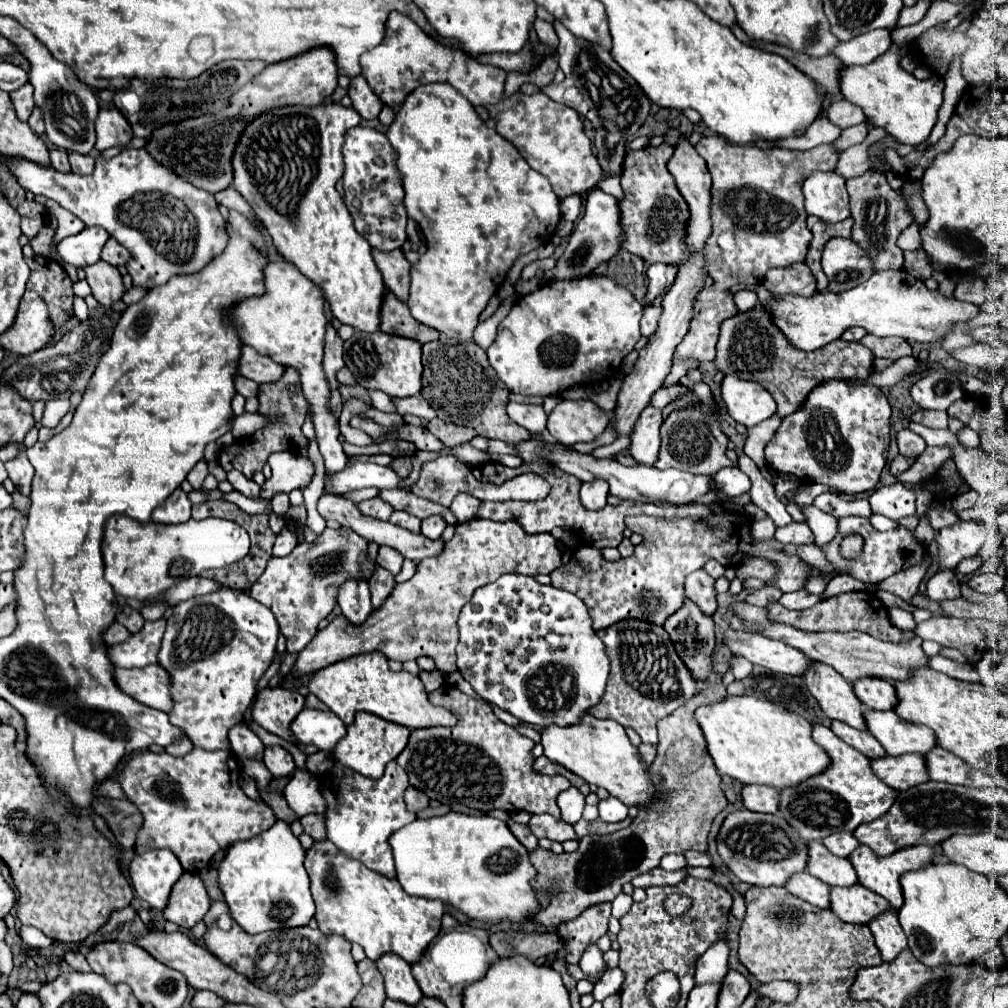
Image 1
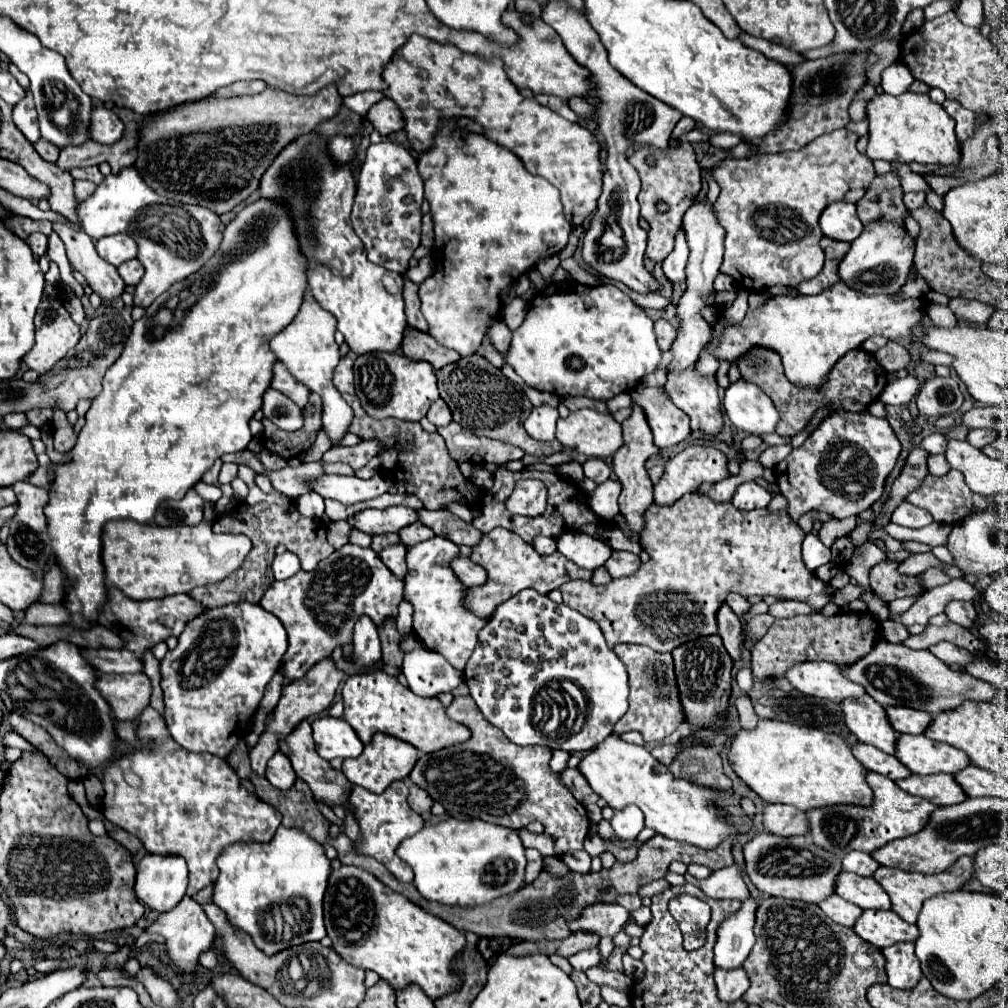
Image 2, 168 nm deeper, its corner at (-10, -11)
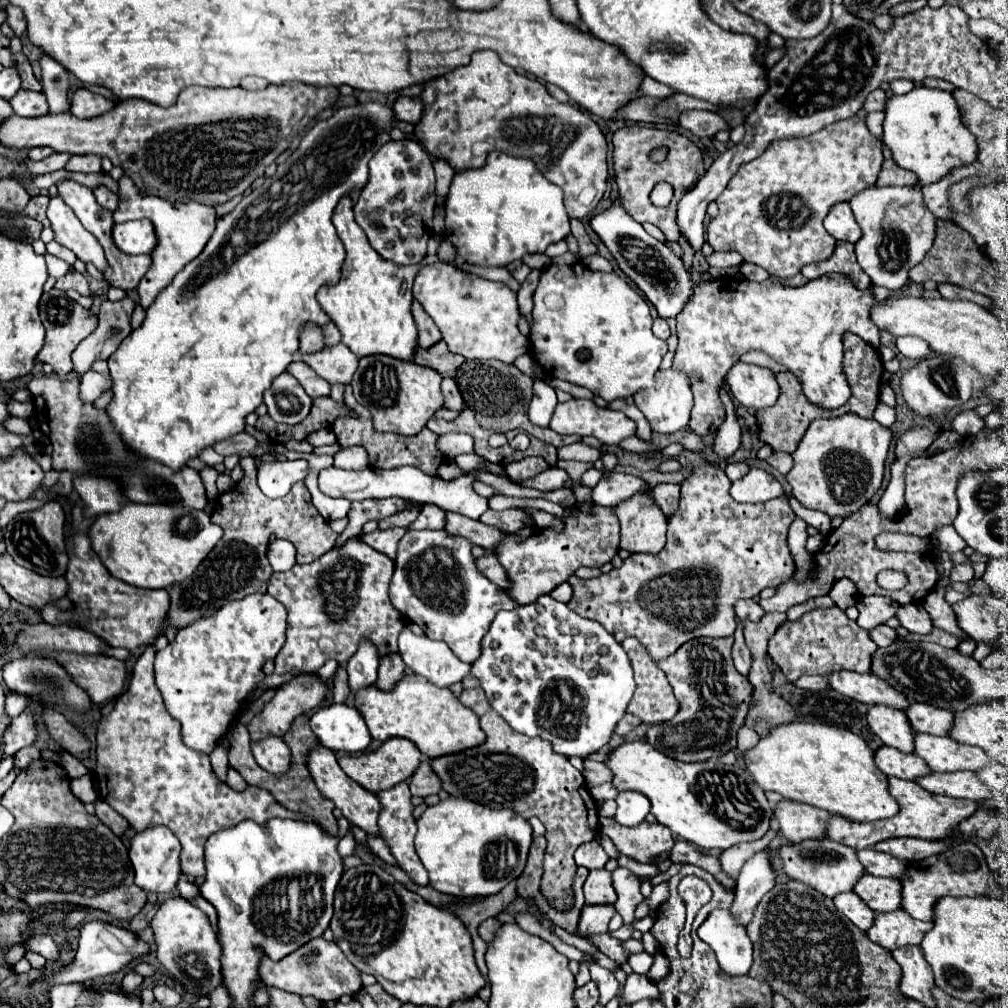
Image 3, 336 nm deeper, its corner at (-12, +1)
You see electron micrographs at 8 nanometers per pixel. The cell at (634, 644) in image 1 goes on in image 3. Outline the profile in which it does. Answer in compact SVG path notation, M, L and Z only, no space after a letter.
M628 636L624 638L622 642L630 662L632 662L632 668L634 668L634 680L636 680L636 692L628 704L628 712L638 716L644 724L660 724L660 722L668 722L676 716L678 712L678 700L674 698L674 692L672 692L672 686L668 684L664 672L660 670L658 662L652 660L652 656L648 656L648 650L644 648L644 644L640 644L640 640L636 640L634 636Z

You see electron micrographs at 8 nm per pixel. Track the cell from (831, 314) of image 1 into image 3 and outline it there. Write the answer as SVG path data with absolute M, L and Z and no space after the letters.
M824 274L816 280L810 280L804 286L782 286L778 282L738 282L734 278L718 278L714 284L696 286L692 300L682 308L680 316L676 316L678 326L678 348L674 354L672 370L684 372L690 380L690 388L694 392L694 410L690 418L690 430L704 436L712 434L726 420L724 404L718 396L718 388L722 386L724 374L740 360L742 354L750 350L762 350L772 356L778 364L786 366L802 384L804 396L820 406L820 408L840 408L848 396L850 388L846 378L842 378L842 336L844 332L858 334L875 348L880 345L880 337L874 337L874 324L870 320L870 310L878 304L872 296L872 286L860 290L852 284L844 274Z

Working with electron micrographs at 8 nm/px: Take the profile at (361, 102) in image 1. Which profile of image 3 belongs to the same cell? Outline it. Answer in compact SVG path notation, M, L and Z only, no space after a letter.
M400 96L394 104L392 104L394 116L402 122L410 122L416 124L420 120L422 114L422 100L420 98L408 98L408 96Z

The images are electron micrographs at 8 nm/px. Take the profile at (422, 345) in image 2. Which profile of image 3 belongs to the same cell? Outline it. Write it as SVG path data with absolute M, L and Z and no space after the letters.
M440 340L432 348L420 348L418 346L416 352L414 352L414 362L420 364L420 366L434 368L434 370L438 370L440 374L446 376L448 372L456 370L464 362L464 358L448 352L448 346L444 344L444 340Z

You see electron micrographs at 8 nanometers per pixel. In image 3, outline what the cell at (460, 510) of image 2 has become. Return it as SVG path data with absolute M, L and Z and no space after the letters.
M384 498L384 500L362 500L362 502L352 502L352 508L348 512L348 528L338 536L336 544L344 544L348 538L354 538L362 532L362 526L370 520L384 520L388 516L394 516L398 512L408 510L410 506L422 506L410 500L400 500L400 498Z

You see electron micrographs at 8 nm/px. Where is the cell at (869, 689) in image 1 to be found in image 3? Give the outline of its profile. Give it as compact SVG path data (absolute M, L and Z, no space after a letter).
M912 702L906 710L906 716L914 728L914 732L926 732L934 736L946 736L952 726L952 712L944 708L936 708L932 704Z

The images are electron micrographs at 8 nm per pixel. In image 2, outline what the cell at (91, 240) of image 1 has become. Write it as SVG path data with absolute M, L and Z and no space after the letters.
M114 234L114 236L108 236L108 238L100 238L96 242L96 250L98 250L100 258L104 258L108 264L120 266L122 262L136 258L138 244L128 234Z

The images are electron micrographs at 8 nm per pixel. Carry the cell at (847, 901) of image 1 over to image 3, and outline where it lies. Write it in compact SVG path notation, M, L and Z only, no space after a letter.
M906 910L896 912L876 912L872 928L866 932L872 942L894 950L898 946L920 944L924 934L934 926L932 922L922 922L912 918Z

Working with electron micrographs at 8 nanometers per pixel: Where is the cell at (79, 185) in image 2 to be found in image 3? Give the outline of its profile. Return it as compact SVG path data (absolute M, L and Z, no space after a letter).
M100 184L100 186L94 188L94 196L96 196L96 200L98 200L100 206L104 206L108 210L114 210L114 206L116 206L114 204L116 202L116 194L112 190L108 190L104 184Z

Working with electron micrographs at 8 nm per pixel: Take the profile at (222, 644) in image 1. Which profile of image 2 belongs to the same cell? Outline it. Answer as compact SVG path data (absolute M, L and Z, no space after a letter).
M230 604L214 608L214 612L202 612L190 620L178 638L178 646L172 652L168 650L160 662L166 706L164 718L172 738L190 752L210 752L218 758L226 758L238 740L248 732L250 720L264 696L264 688L276 674L286 648L288 638L282 622L258 604Z

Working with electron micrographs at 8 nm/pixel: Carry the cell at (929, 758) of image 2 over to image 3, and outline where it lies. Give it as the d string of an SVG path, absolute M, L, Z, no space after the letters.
M922 732L914 736L914 754L920 756L934 772L974 772L990 762L982 748L960 744L948 736L928 736Z

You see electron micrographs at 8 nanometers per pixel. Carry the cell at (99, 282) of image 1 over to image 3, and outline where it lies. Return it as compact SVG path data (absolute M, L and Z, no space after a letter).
M60 198L50 200L46 214L54 230L54 240L58 244L72 250L78 256L78 260L86 264L90 262L102 272L108 268L104 250L100 248L100 242L96 240L96 236L92 236L86 228L82 228L76 214Z

